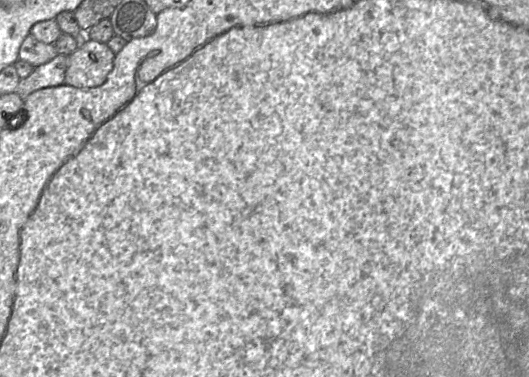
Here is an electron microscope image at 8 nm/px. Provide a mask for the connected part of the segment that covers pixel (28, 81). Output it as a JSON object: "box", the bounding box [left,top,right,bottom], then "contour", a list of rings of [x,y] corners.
{"box":[16,54,68,99],"contour":[[[58,54],[51,61],[37,66],[26,78],[20,79],[16,92],[25,99],[36,90],[65,84],[68,55]]]}

